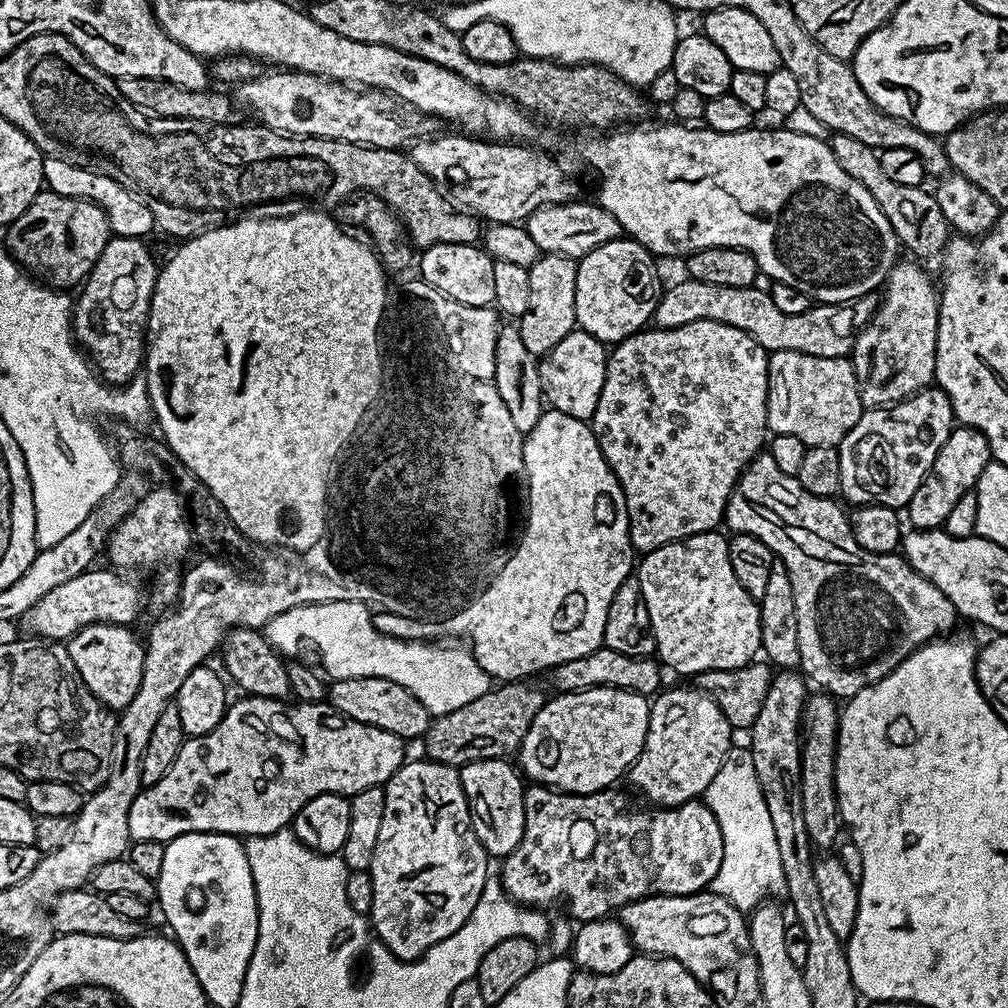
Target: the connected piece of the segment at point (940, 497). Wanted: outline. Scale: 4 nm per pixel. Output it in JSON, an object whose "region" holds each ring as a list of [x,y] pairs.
{"region":[[[967,426],[953,427],[952,433],[938,450],[932,468],[924,481],[914,490],[910,502],[906,506],[908,520],[913,529],[940,528],[946,514],[954,507],[958,498],[969,495],[980,480],[982,470],[990,462],[990,453],[986,438],[977,428]]]}

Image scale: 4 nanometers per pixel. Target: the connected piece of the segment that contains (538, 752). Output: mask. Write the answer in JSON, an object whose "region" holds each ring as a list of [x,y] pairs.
{"region":[[[621,688],[556,694],[549,704],[535,709],[520,743],[518,764],[523,775],[537,785],[577,796],[611,789],[611,784],[623,772],[625,775],[642,754],[649,705],[649,697]]]}

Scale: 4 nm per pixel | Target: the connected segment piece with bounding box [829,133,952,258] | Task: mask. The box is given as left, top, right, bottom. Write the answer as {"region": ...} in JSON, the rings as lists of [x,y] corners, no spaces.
{"region":[[[835,133],[829,139],[829,145],[838,166],[852,178],[862,182],[866,190],[870,191],[871,197],[878,202],[879,208],[886,214],[887,221],[896,234],[897,241],[903,247],[905,245],[918,258],[928,258],[945,248],[952,231],[945,215],[942,214],[941,207],[938,206],[935,195],[929,189],[926,191],[922,186],[901,186],[891,181],[881,170],[881,162],[875,149],[848,135]]]}

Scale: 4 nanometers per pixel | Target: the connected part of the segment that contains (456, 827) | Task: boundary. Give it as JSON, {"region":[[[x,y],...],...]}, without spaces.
{"region":[[[427,758],[411,760],[409,759],[401,764],[397,772],[388,779],[388,783],[383,785],[384,813],[382,814],[382,826],[378,830],[378,842],[372,855],[372,866],[370,869],[372,877],[370,924],[374,929],[375,939],[377,936],[396,955],[393,957],[400,962],[420,959],[435,944],[453,936],[467,922],[472,911],[476,909],[476,903],[485,895],[484,883],[488,880],[488,863],[490,863],[488,851],[484,849],[482,842],[478,839],[476,832],[472,828],[472,815],[468,809],[468,799],[460,785],[460,768],[451,764],[440,764],[436,760],[429,760]]]}

